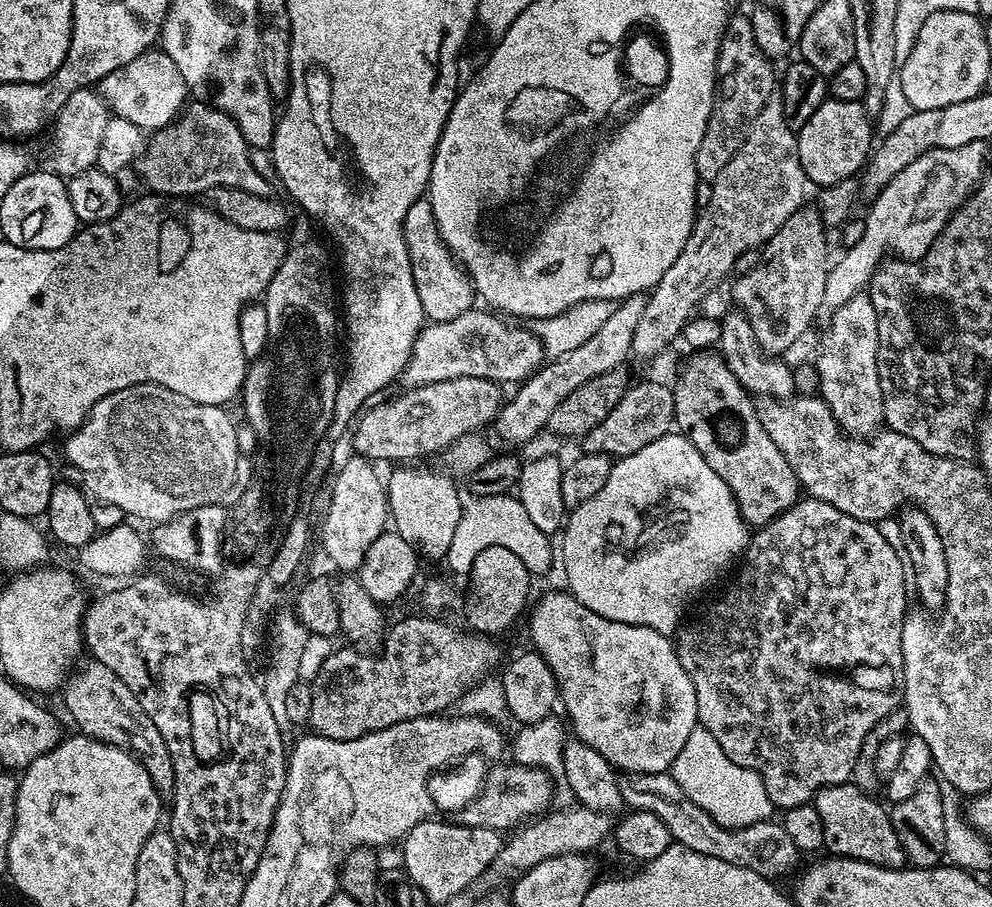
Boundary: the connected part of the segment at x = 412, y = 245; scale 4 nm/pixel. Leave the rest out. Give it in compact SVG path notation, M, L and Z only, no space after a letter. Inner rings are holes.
M422 198L406 210L404 219L404 237L406 250L410 254L410 266L414 274L414 286L418 290L418 299L422 301L422 310L431 323L450 322L458 314L466 314L477 303L476 289L461 268L455 256L444 244L436 220L432 216L432 207L427 198Z

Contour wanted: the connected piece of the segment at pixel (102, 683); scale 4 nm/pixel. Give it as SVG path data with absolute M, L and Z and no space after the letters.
M85 659L71 673L70 679L63 685L63 692L64 708L80 727L77 728L79 735L131 752L146 774L150 774L161 797L171 797L174 790L174 762L170 758L170 750L166 750L166 738L162 738L158 726L154 726L154 718L150 718L138 698L134 698L134 690L130 690L130 686L126 686L126 682L122 682L122 678L118 678L110 666L100 660Z

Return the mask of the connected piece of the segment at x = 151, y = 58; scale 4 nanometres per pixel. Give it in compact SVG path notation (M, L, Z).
M160 48L148 49L134 58L133 61L111 71L104 79L100 80L98 91L103 99L109 103L109 109L113 115L126 118L127 121L133 122L146 132L153 132L157 128L164 128L171 124L184 110L188 102L186 98L189 99L190 96L185 78L179 73L178 66Z

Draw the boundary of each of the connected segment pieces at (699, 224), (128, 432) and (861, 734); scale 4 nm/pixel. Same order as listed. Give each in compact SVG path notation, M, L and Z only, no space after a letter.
M773 90L770 94L770 98L763 104L758 116L749 126L747 134L744 135L742 146L711 183L712 196L701 207L686 246L683 247L682 253L678 254L670 269L666 270L666 274L651 289L646 299L644 312L631 342L631 355L634 358L648 360L664 351L675 339L678 340L685 325L690 321L696 304L731 272L738 258L748 250L756 247L759 249L766 244L785 224L787 218L803 207L808 179L798 156L796 132L786 124L782 98L778 90Z
M135 384L126 390L118 390L114 394L106 394L102 402L98 402L91 410L90 414L80 423L80 427L67 437L64 444L64 452L68 455L68 460L84 475L83 487L93 496L97 496L102 502L111 502L113 506L118 506L125 514L125 517L137 516L140 520L149 520L149 525L155 526L174 518L183 512L194 510L198 506L215 504L223 501L224 495L236 484L236 471L240 468L240 440L236 437L236 428L232 425L232 420L228 417L227 407L218 404L203 404L194 402L166 386L157 384Z
M801 498L793 508L787 508L770 523L757 527L751 533L748 547L742 553L744 565L741 566L736 581L725 590L724 597L701 620L696 620L693 624L685 623L675 633L678 662L682 662L682 670L686 670L686 674L690 674L690 682L694 682L699 727L710 730L718 746L722 746L726 758L730 758L738 766L756 772L758 783L766 786L766 794L773 809L783 810L811 804L820 789L849 783L853 779L852 771L858 768L862 742L866 742L866 734L870 734L870 730L874 730L874 726L882 722L886 714L903 705L902 626L910 605L909 589L904 582L900 557L901 553L896 552L894 546L886 542L886 538L882 538L879 527L873 521L859 520L842 510L834 510L830 502Z

